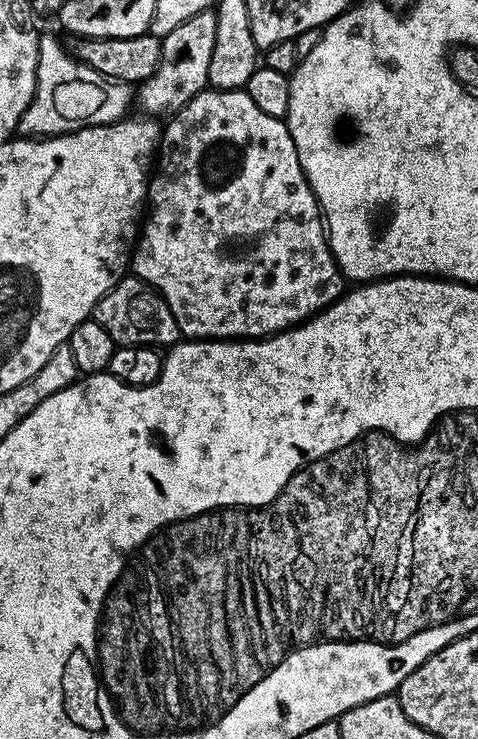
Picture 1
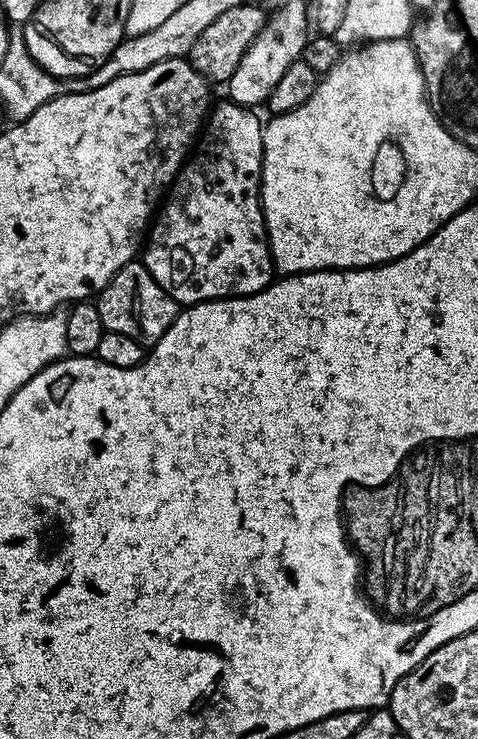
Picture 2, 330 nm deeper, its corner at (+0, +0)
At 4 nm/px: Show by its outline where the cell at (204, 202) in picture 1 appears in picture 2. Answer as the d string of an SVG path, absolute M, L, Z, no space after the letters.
M231 102L220 104L217 108L215 105L209 111L194 151L167 189L147 229L142 244L144 269L177 305L191 306L207 300L252 296L273 283L274 265L264 231L264 211L260 205L264 124L252 112L255 111L251 107Z

